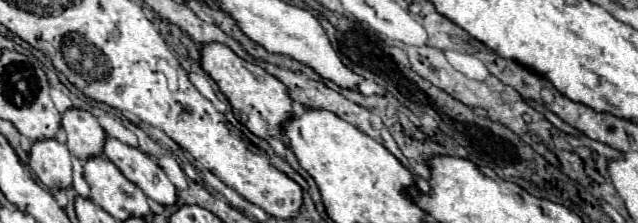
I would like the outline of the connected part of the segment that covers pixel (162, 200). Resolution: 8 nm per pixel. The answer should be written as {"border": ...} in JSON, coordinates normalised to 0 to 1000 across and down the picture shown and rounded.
{"border":[[[166,619],[163,700],[182,735],[182,753],[210,816],[232,888],[254,924],[276,915],[276,843],[257,780],[257,762],[245,735],[241,709],[226,691],[216,664],[191,646],[182,619]]]}

